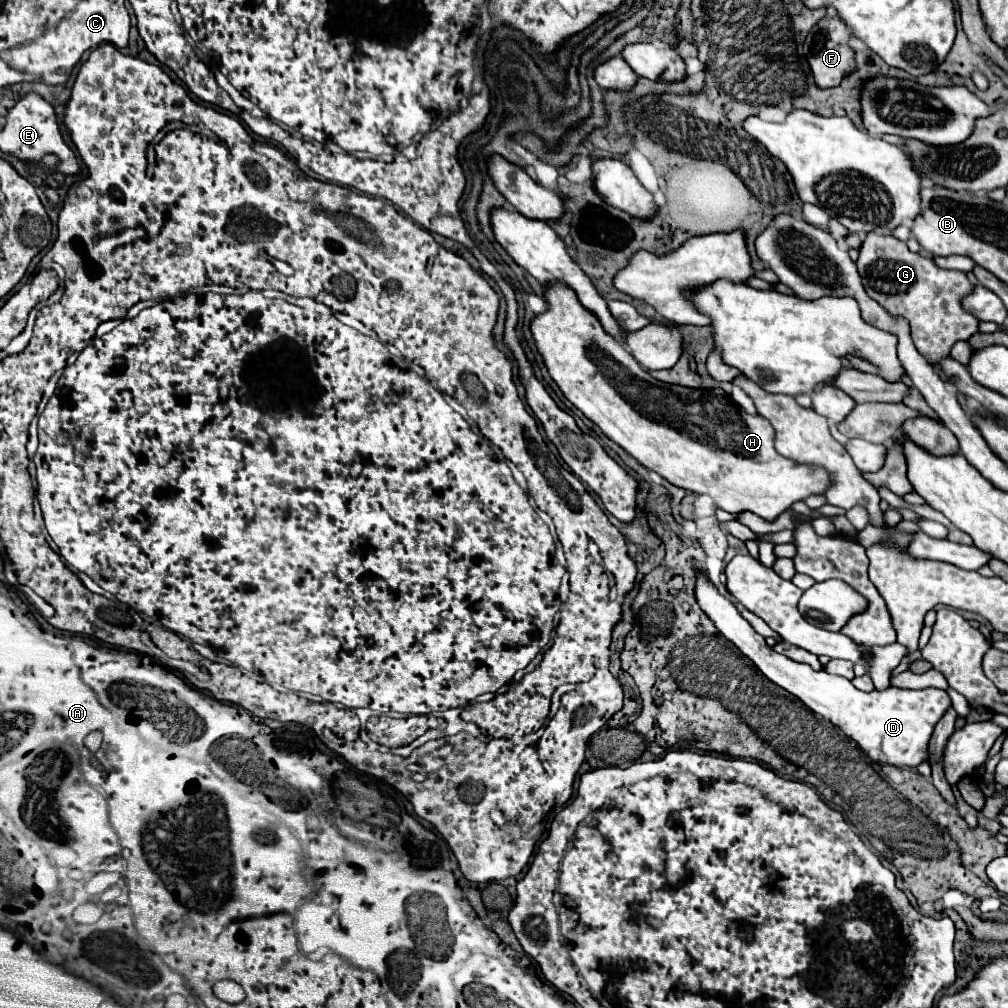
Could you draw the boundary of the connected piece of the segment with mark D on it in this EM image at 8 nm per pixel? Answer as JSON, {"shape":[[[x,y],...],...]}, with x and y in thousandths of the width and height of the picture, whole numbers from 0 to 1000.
{"shape":[[[693,569],[691,575],[691,597],[695,605],[709,617],[711,625],[725,635],[745,657],[771,681],[781,685],[783,688],[791,690],[803,704],[814,708],[824,718],[834,722],[844,734],[848,734],[854,744],[866,756],[880,756],[888,760],[902,760],[910,762],[914,756],[920,756],[922,748],[922,732],[926,728],[928,718],[943,700],[943,694],[938,685],[918,683],[918,685],[894,685],[882,681],[878,685],[854,687],[850,685],[840,673],[824,671],[818,665],[809,667],[805,661],[787,657],[775,649],[771,649],[765,641],[761,641],[759,633],[755,633],[743,617],[731,607],[731,603],[713,589],[713,585]]]}

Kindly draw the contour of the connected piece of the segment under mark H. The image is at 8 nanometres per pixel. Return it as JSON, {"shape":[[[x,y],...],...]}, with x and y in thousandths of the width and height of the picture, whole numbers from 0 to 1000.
{"shape":[[[547,282],[541,286],[541,296],[545,308],[527,319],[527,329],[547,375],[568,403],[572,403],[604,437],[624,448],[636,462],[656,470],[660,476],[678,486],[705,492],[709,500],[721,508],[747,508],[763,518],[783,506],[789,498],[818,490],[824,480],[820,466],[775,452],[767,442],[769,427],[757,413],[743,413],[735,409],[725,397],[721,397],[721,393],[711,393],[703,387],[666,383],[646,375],[618,341],[600,331],[598,323],[576,304],[566,286]]]}

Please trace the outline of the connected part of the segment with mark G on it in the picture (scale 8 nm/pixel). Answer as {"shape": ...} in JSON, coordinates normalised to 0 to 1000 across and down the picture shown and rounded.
{"shape":[[[862,230],[852,248],[850,268],[856,276],[858,290],[884,313],[894,313],[902,319],[906,341],[922,361],[934,359],[941,353],[947,339],[959,339],[971,329],[971,317],[953,304],[955,296],[965,290],[965,282],[959,272],[928,264],[924,256],[906,252],[900,242],[888,234],[872,234]]]}

